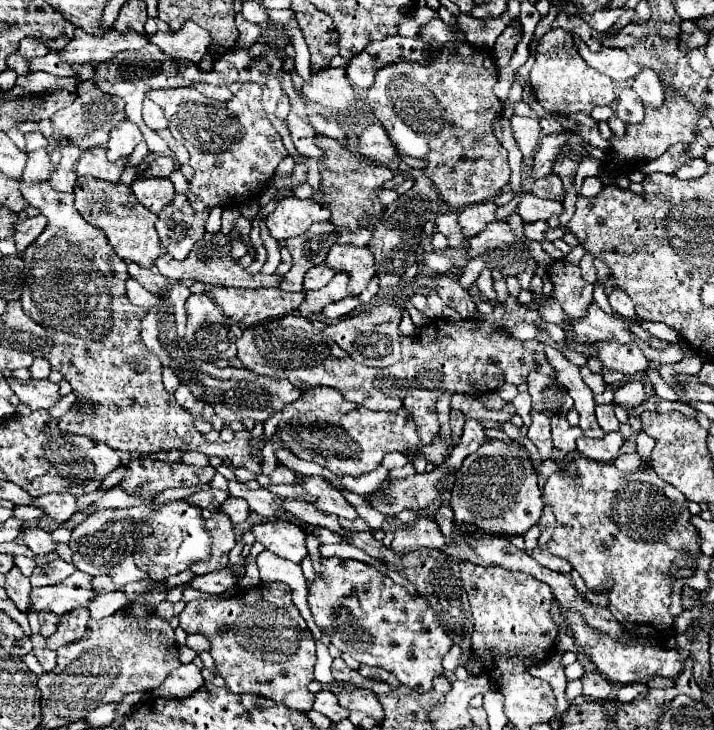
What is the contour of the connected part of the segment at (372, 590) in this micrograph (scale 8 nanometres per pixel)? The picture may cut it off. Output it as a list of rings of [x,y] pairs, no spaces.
[[[337,556],[321,558],[321,574],[317,574],[315,582],[309,584],[309,608],[317,628],[331,638],[333,646],[359,660],[361,664],[391,672],[399,684],[417,692],[429,692],[429,688],[433,688],[433,678],[443,676],[441,660],[453,646],[453,640],[439,624],[433,608],[423,596],[411,596],[403,586],[395,584],[391,578],[383,578],[383,574],[379,574],[375,568]]]

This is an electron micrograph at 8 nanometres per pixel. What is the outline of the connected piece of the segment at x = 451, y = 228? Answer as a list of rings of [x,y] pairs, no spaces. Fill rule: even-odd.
[[[447,212],[447,214],[437,216],[435,228],[449,240],[451,248],[459,248],[465,242],[465,236],[461,234],[461,228],[457,224],[457,212]]]

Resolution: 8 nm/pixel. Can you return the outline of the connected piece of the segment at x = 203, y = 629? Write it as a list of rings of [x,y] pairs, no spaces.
[[[283,582],[273,584],[259,584],[251,590],[241,590],[225,600],[211,602],[211,600],[193,600],[185,604],[185,610],[179,616],[179,626],[187,634],[203,634],[211,640],[211,656],[215,658],[217,672],[225,680],[225,686],[235,694],[261,694],[269,696],[271,700],[289,704],[289,708],[295,708],[306,713],[312,709],[315,694],[309,691],[307,684],[315,680],[313,666],[317,662],[315,658],[315,640],[313,634],[299,614],[297,606],[291,600],[291,590]]]

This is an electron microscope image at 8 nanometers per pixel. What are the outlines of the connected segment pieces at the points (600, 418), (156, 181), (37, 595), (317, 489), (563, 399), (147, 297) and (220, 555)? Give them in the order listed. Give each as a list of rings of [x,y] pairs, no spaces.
[[[599,404],[595,412],[597,412],[597,422],[599,422],[599,426],[601,426],[605,432],[615,432],[615,430],[619,430],[619,420],[615,418],[613,404]]]
[[[137,178],[131,184],[131,190],[137,200],[155,214],[159,214],[175,194],[175,188],[167,178]]]
[[[73,572],[57,586],[33,588],[31,590],[31,608],[37,612],[55,612],[59,616],[83,606],[95,598],[95,590],[91,586],[91,576],[85,572]]]
[[[305,478],[303,482],[305,490],[317,498],[315,506],[327,514],[335,514],[347,520],[355,520],[359,514],[357,510],[345,500],[345,496],[341,492],[337,492],[329,482],[325,482],[323,478]]]
[[[531,372],[527,376],[529,394],[533,396],[533,410],[543,412],[545,416],[565,416],[573,408],[573,400],[567,388],[555,378],[541,372]]]
[[[129,278],[127,280],[127,296],[131,300],[131,304],[135,306],[141,306],[141,308],[151,308],[153,304],[157,304],[159,296],[157,294],[151,294],[149,290],[145,290],[137,280]]]
[[[213,514],[209,520],[207,520],[207,530],[211,532],[213,536],[213,544],[211,544],[211,558],[209,560],[203,560],[203,562],[197,562],[193,564],[191,572],[195,576],[201,576],[201,574],[209,574],[209,572],[215,572],[215,570],[221,570],[227,566],[229,562],[229,552],[231,548],[235,546],[235,532],[233,532],[233,526],[229,522],[229,518],[225,514]]]

